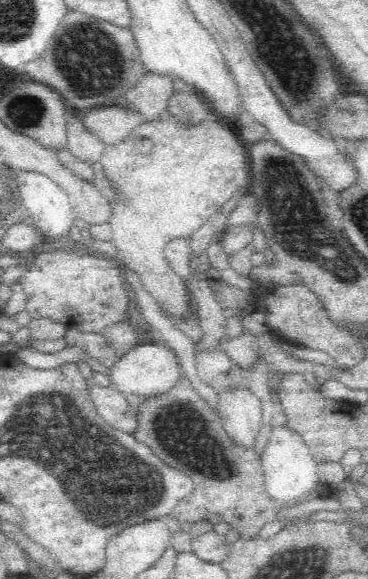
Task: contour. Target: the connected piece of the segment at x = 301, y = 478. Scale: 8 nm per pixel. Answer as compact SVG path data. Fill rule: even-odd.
M274 427L272 433L268 435L268 443L260 455L262 467L266 473L266 491L278 499L278 501L290 501L294 497L300 497L302 493L310 491L314 483L318 481L316 475L316 463L304 445L302 437L288 427Z

